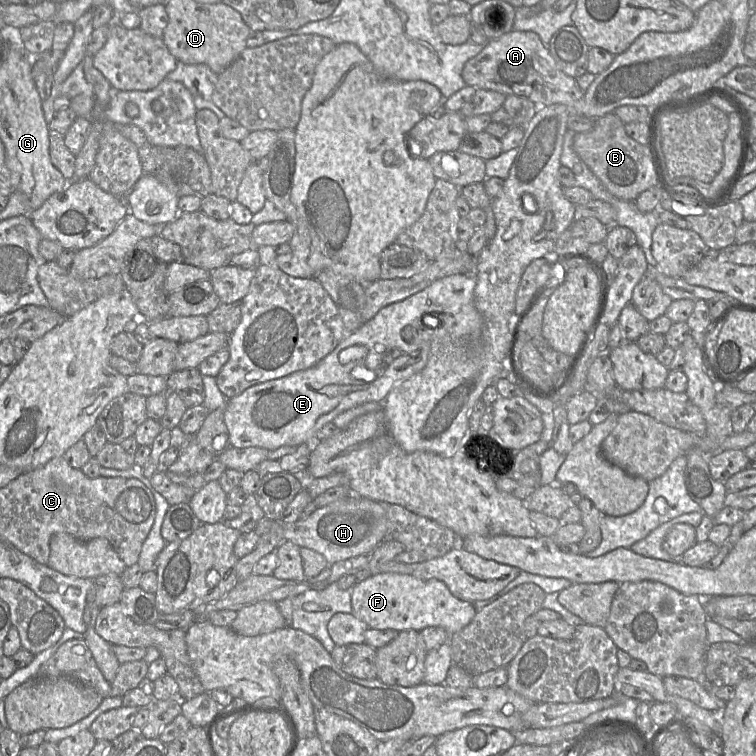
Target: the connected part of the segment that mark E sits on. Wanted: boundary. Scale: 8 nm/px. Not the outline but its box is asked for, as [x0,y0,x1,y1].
[224,274,484,451]

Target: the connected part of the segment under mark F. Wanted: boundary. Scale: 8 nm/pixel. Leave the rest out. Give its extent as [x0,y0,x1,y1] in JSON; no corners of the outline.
[352,573,477,635]

